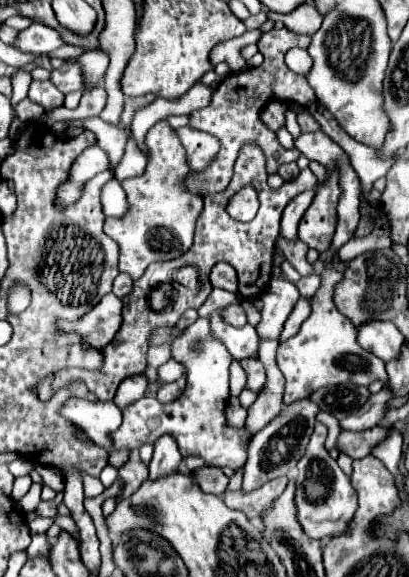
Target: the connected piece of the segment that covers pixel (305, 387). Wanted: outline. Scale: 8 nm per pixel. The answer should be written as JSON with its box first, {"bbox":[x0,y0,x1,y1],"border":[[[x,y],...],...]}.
{"bbox":[277,269,387,405],"border":[[[325,269],[321,273],[323,283],[319,291],[311,299],[311,315],[303,321],[299,333],[277,349],[277,363],[285,375],[285,405],[307,397],[311,391],[325,387],[325,385],[339,385],[339,383],[355,383],[355,385],[371,385],[373,381],[381,379],[387,381],[385,363],[379,361],[373,353],[367,353],[359,347],[355,339],[355,325],[349,323],[345,315],[337,311],[333,305],[333,287],[341,279],[341,273],[333,269]]]}

